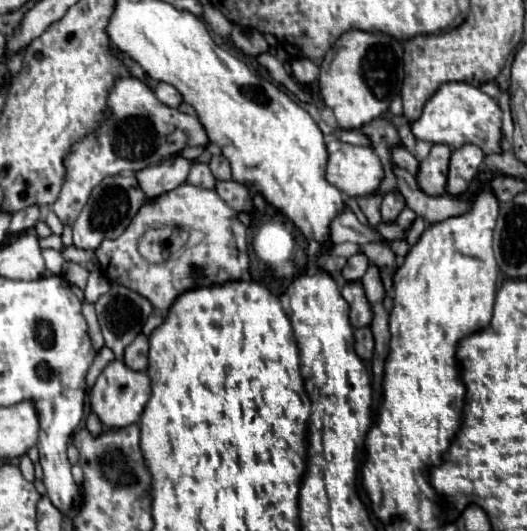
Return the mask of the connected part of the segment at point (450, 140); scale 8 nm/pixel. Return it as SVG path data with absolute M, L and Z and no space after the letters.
M443 83L437 93L425 103L421 117L411 123L411 131L417 139L429 143L443 143L451 149L473 143L485 153L499 153L501 141L501 109L499 103L487 97L473 85L467 83Z

